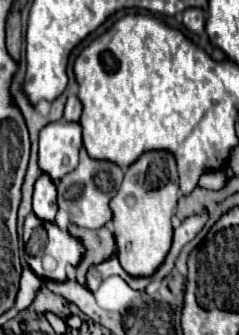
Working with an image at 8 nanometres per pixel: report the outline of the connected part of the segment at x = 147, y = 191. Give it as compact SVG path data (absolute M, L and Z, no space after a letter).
M147 152L125 172L123 184L111 200L115 252L123 270L133 278L147 278L163 264L173 238L173 210L179 200L179 178L175 158L167 152Z

